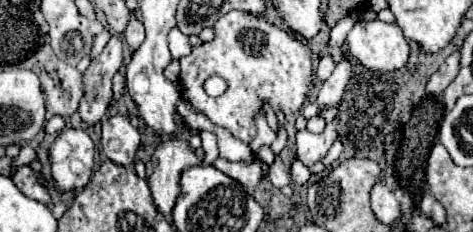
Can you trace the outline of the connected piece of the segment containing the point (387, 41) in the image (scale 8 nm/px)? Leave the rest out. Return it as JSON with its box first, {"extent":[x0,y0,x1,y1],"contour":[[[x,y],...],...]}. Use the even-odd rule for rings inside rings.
{"extent":[347,22,409,72],"contour":[[[357,22],[347,36],[349,52],[369,70],[393,72],[407,64],[409,42],[397,24]]]}

